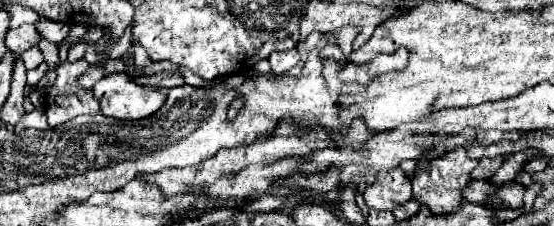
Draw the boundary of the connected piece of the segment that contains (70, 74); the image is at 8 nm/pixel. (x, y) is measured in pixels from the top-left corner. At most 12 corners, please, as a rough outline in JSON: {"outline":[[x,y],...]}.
{"outline":[[87,60],[63,62],[43,96],[49,126],[97,114],[91,90],[77,86]]}

